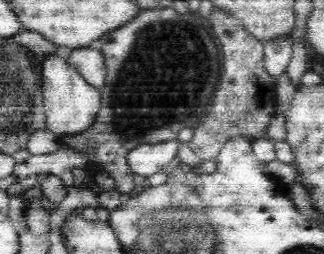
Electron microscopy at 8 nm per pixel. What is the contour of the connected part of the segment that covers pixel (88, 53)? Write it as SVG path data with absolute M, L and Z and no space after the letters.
M78 49L65 53L66 61L99 90L105 84L107 69L103 54L96 49Z

